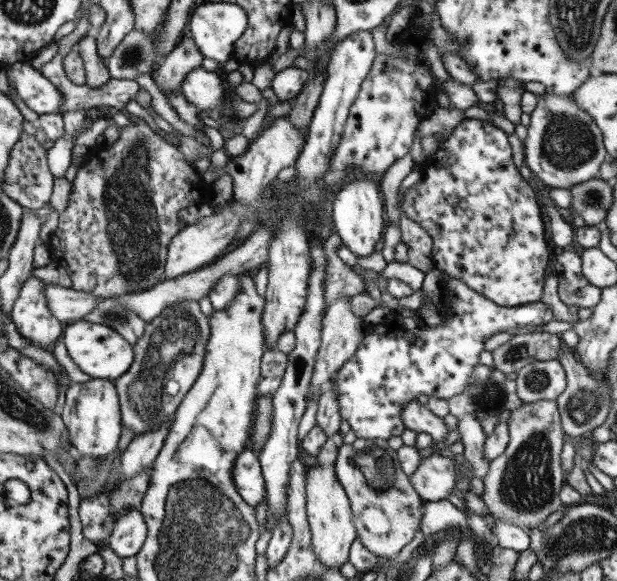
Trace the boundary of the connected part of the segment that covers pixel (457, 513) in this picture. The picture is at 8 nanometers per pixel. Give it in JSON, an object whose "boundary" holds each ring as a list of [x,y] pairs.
{"boundary":[[[447,498],[435,502],[424,501],[420,531],[424,536],[429,536],[445,531],[445,528],[464,528],[467,526],[465,515],[456,507],[453,507]]]}

